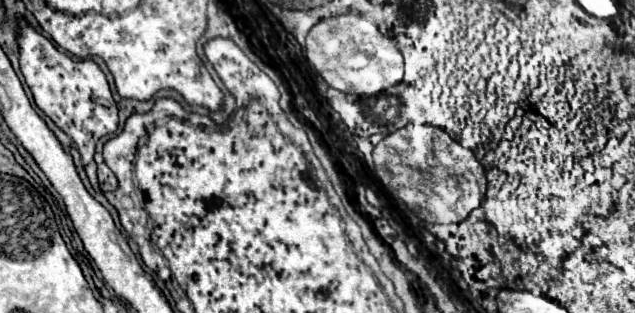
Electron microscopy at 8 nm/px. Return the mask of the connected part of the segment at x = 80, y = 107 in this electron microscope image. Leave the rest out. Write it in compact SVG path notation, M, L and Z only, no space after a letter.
M20 17L18 19L18 49L20 71L30 87L36 105L76 143L82 159L92 159L94 147L102 135L116 131L116 103L112 99L106 75L92 59L72 61L66 53L60 53L46 37L34 31L34 27Z

